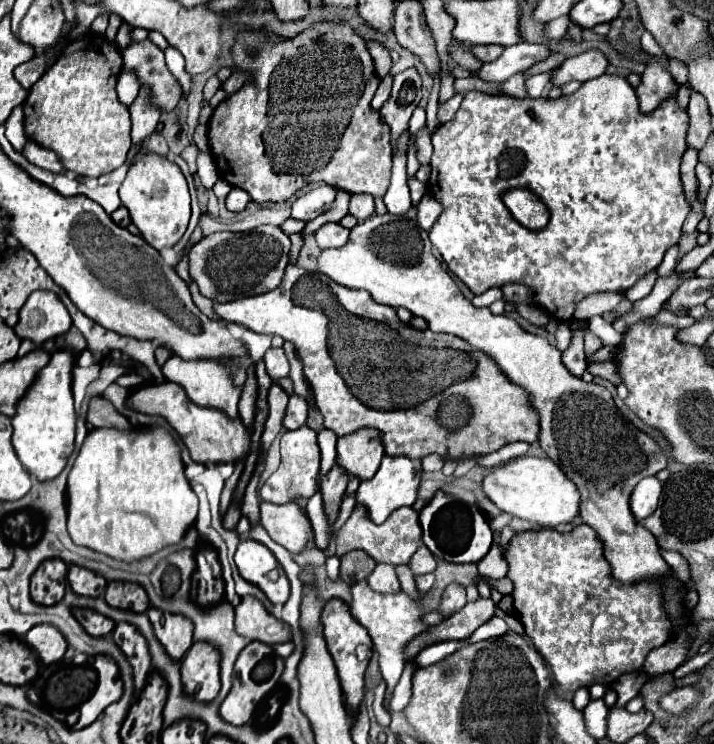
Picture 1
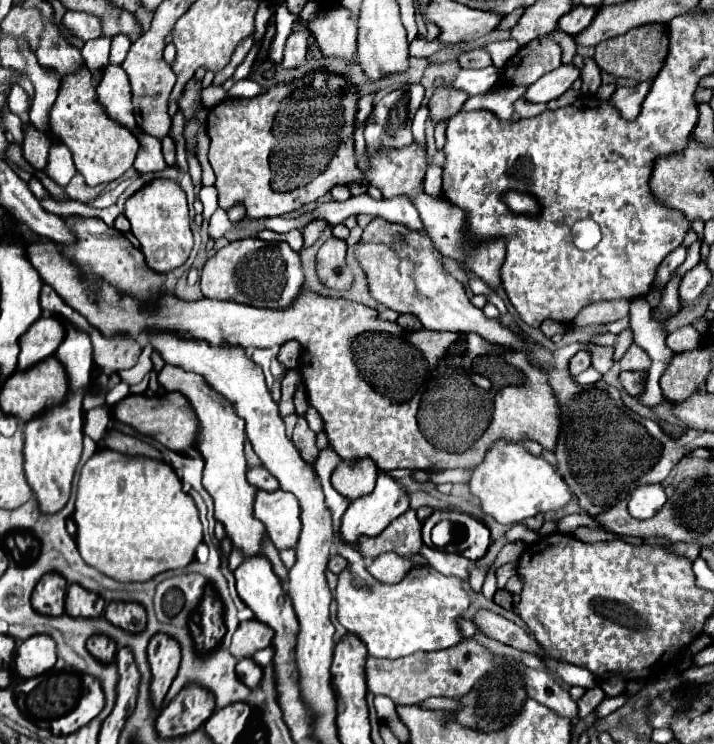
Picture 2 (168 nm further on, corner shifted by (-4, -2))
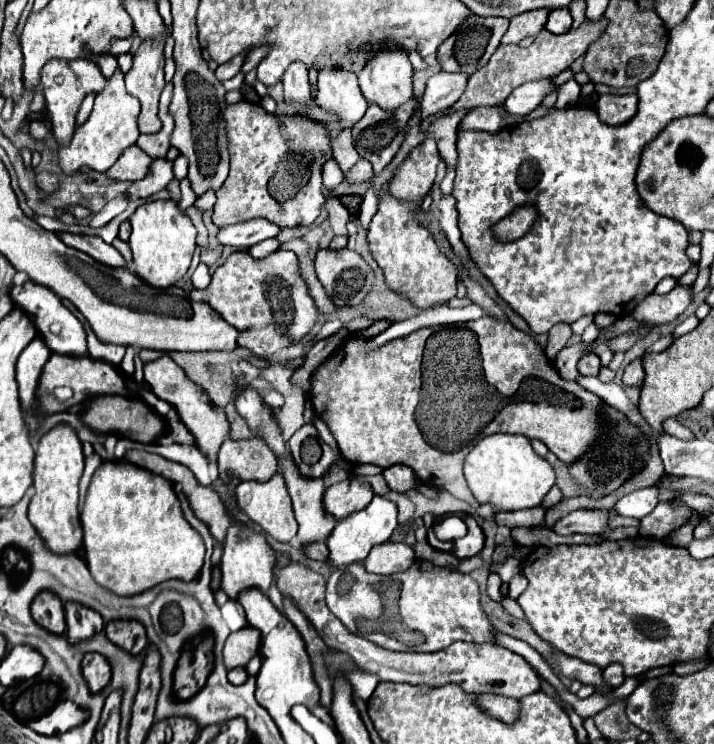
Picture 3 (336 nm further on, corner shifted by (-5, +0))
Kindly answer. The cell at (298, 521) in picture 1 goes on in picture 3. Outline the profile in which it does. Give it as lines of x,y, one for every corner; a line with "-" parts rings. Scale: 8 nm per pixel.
275,474
267,482
255,482
255,480
241,482
237,486
237,504
249,516
249,520
259,524
273,540
277,540
277,542
291,542
293,536
297,534
297,520
293,516
291,498
289,498
289,492
287,492
283,476

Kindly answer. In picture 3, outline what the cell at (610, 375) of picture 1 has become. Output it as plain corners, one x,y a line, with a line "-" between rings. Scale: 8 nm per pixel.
633,360
633,362
625,368
623,382
629,384
629,386
641,388
641,386
643,386
643,380
645,380
645,372
643,372
643,366
641,366
641,360

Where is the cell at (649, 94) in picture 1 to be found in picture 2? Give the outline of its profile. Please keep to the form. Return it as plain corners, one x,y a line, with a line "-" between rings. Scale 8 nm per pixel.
640,82
634,88
616,88
610,98
610,104
618,110
618,114
626,120
634,120
640,114
640,104
646,98
650,82

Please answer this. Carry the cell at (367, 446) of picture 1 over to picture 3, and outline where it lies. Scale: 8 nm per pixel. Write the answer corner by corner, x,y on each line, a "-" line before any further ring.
349,476
343,482
337,482
327,488
323,496
325,510
337,520
349,516
355,510
363,510
373,498
373,488
359,476

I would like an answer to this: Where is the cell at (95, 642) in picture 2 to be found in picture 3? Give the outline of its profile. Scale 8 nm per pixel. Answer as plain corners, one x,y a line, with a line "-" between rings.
89,652
83,658
83,674
91,692
99,692
111,680
111,664
107,664
107,658
103,654

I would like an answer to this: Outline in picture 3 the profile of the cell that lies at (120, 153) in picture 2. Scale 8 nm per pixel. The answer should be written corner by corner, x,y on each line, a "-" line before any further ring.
131,146
127,148
127,152
123,152
123,156
119,156
119,160
105,172
109,178
113,180
141,180
151,164
151,156
147,156
139,146

